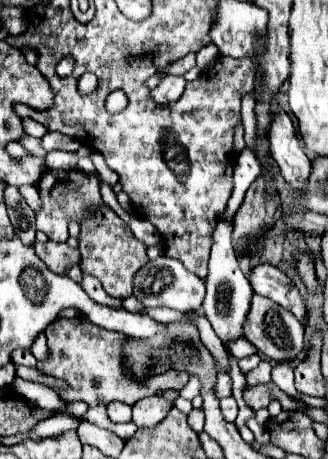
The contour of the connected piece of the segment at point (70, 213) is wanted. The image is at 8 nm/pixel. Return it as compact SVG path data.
M48 170L40 184L36 186L42 198L42 210L36 212L36 228L40 230L54 242L66 242L69 238L68 222L76 220L80 222L84 216L82 212L86 212L86 208L94 206L102 206L102 198L100 198L100 190L98 190L98 178L96 176L88 176L80 170L68 170L68 172L58 172L58 170Z

